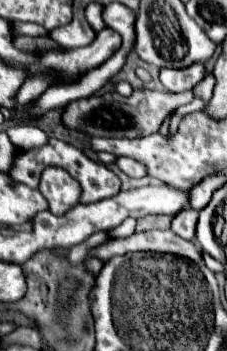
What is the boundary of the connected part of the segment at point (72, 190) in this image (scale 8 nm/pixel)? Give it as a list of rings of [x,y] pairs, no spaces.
[[[47,167],[41,173],[39,191],[49,199],[49,209],[55,215],[63,215],[79,201],[79,183],[61,167]]]

